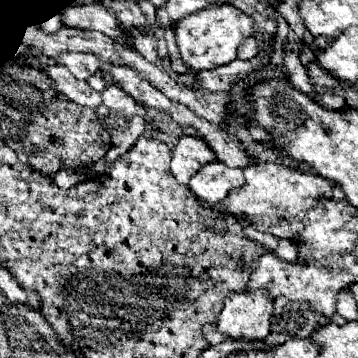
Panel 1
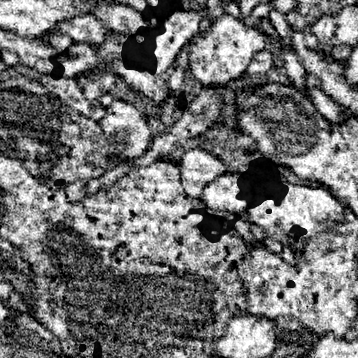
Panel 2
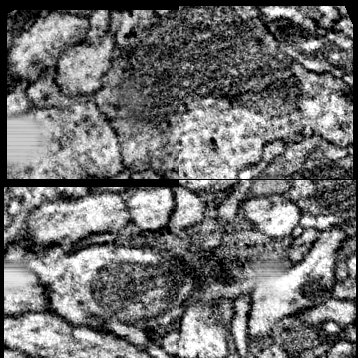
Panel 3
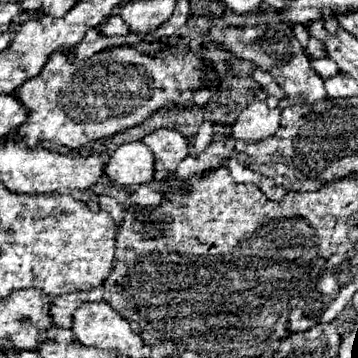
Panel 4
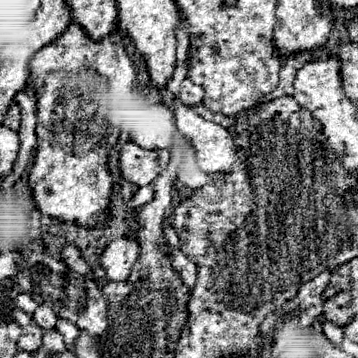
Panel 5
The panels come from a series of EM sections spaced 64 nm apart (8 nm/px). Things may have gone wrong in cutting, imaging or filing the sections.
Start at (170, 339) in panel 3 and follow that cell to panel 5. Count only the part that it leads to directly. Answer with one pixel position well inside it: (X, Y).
(13, 118)

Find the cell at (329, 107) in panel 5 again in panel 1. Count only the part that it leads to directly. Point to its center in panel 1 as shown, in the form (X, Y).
(245, 315)

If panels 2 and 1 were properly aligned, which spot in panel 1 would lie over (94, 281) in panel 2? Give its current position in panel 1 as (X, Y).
(87, 265)

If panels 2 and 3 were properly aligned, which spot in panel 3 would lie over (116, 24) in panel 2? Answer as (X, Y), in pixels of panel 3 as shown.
(319, 306)

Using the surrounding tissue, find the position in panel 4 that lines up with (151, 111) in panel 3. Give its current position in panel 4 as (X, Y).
(155, 263)

